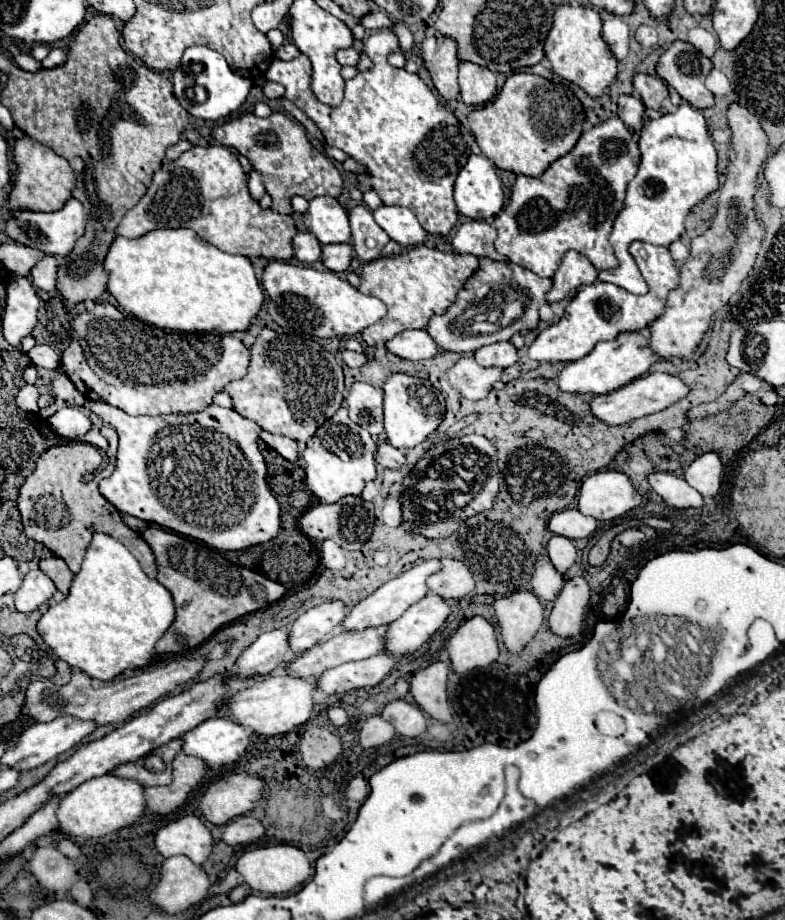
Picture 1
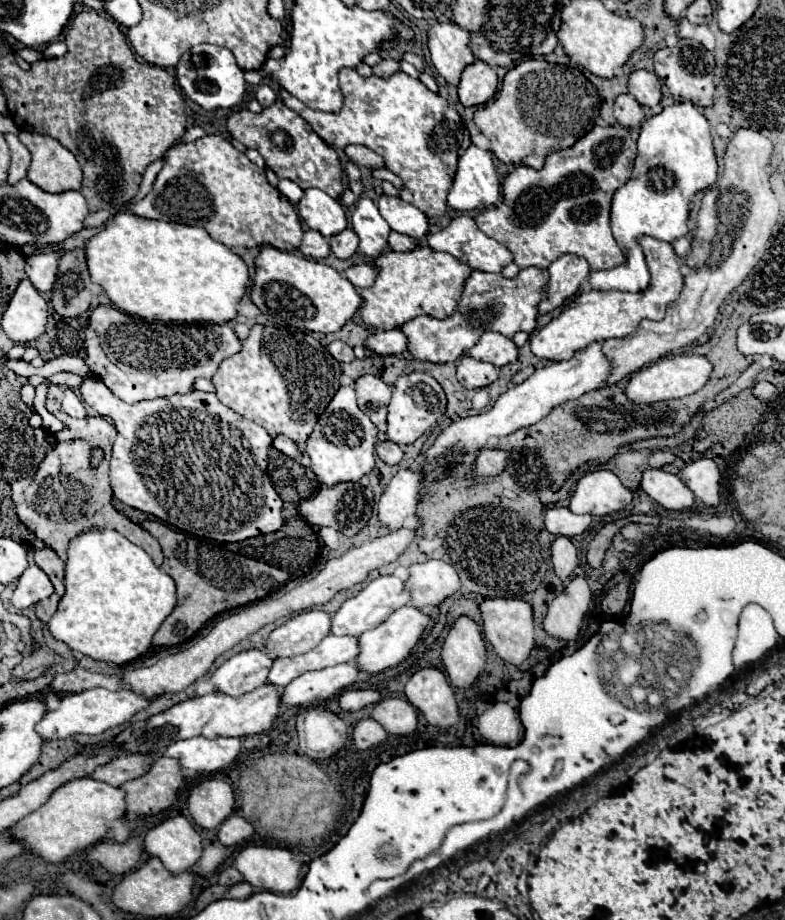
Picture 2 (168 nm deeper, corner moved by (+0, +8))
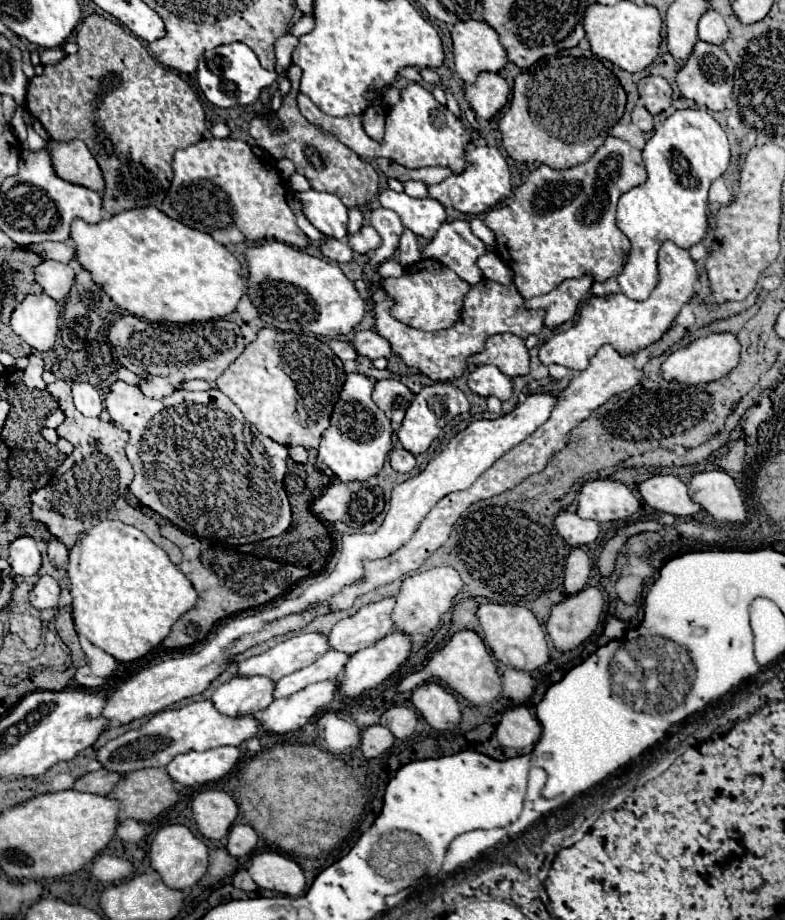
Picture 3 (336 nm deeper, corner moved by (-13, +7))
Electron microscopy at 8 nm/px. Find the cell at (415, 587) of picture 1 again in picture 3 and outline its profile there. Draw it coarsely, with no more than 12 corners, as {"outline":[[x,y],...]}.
{"outline":[[395,596],[337,622],[331,648],[355,654],[387,636]]}

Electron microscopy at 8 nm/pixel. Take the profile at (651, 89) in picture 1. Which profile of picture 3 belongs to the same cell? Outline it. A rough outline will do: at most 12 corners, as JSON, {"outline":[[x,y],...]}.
{"outline":[[661,76],[637,84],[639,104],[651,114],[671,106],[671,86]]}

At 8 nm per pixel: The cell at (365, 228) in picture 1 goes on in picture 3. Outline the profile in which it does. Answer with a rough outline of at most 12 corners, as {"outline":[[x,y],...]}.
{"outline":[[375,208],[371,226],[381,236],[375,260],[395,256],[403,224],[393,210]]}

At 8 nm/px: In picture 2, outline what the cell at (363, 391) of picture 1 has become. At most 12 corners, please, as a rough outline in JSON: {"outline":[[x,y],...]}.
{"outline":[[374,375],[356,379],[358,407],[386,423],[392,389]]}

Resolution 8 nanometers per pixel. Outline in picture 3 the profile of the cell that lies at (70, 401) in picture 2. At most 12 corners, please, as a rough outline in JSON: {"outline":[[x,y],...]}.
{"outline":[[73,384],[73,402],[83,416],[99,416],[105,408],[99,390]]}

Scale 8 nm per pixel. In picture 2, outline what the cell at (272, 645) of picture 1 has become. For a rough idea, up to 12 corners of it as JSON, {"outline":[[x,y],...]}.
{"outline":[[242,651],[210,677],[220,695],[240,697],[264,685],[272,659]]}

